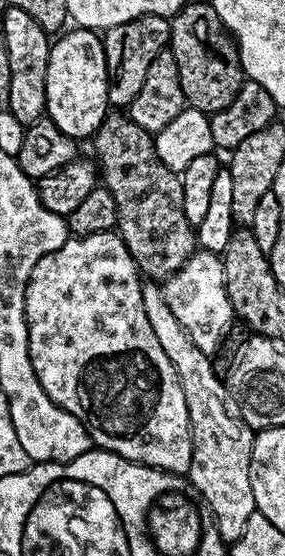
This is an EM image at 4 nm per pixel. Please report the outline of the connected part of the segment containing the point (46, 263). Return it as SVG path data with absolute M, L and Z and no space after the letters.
M119 232L70 239L34 267L26 287L28 350L50 399L88 428L93 446L150 468L187 475L192 462L192 428L186 395L174 363L162 351L146 317L142 274Z

